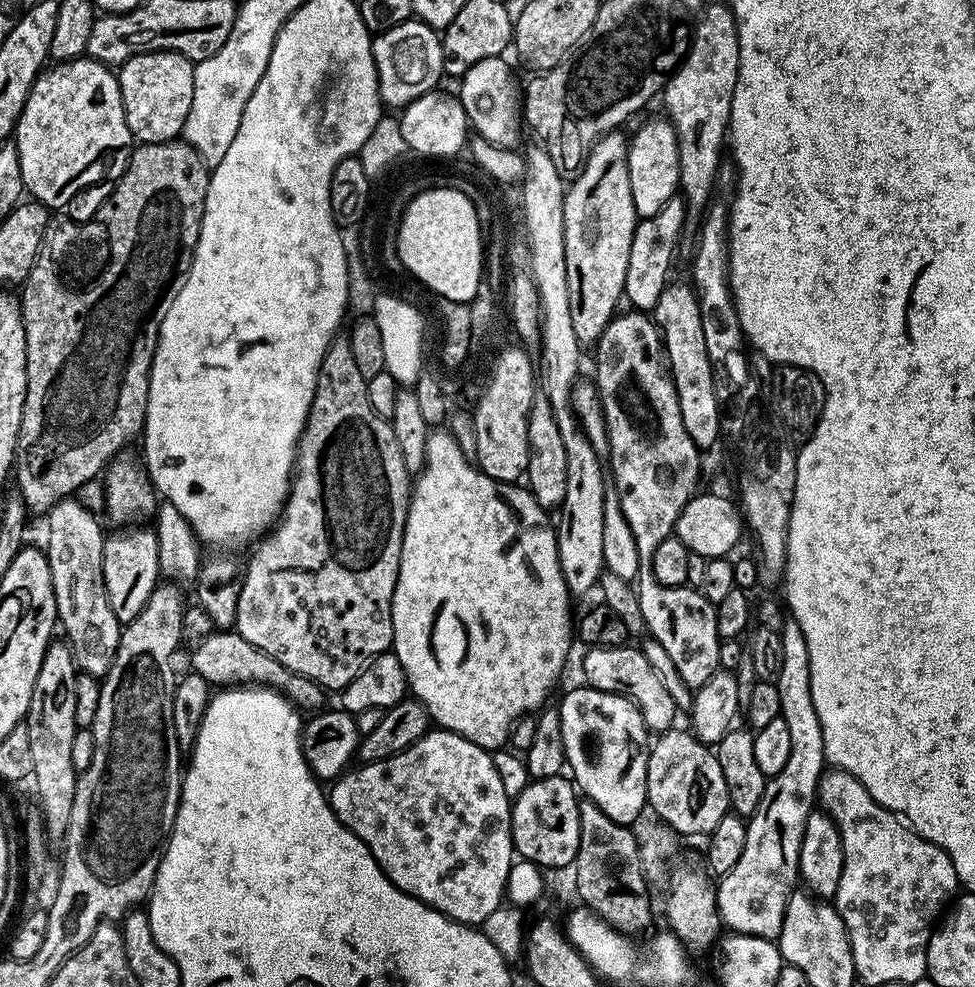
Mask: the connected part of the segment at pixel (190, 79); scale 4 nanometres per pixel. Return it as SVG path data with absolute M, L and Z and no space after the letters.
M142 52L119 65L120 93L126 126L140 144L177 139L184 131L186 114L194 98L194 64L177 52Z

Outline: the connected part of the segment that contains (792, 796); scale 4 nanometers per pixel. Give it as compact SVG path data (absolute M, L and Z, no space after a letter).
M791 618L785 619L780 637L782 638L782 658L786 662L800 660L800 682L786 682L787 680L776 682L778 695L782 701L780 716L786 722L788 733L790 733L790 758L786 761L786 766L778 770L778 774L767 777L762 790L762 802L758 802L758 810L754 810L754 814L746 820L748 826L746 846L742 849L734 870L719 877L716 884L716 905L720 911L723 927L742 936L757 936L771 941L779 937L788 899L798 884L799 847L802 846L807 816L814 811L814 805L818 800L820 778L826 771L822 722L818 722L818 714L814 710L814 698L810 698L810 654L806 654L806 640L802 635L801 627Z

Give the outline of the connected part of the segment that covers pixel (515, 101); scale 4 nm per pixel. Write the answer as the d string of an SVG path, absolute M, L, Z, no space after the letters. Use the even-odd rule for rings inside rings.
M495 56L476 62L461 76L458 99L463 104L471 129L494 145L515 149L520 140L522 106L520 88L505 57Z

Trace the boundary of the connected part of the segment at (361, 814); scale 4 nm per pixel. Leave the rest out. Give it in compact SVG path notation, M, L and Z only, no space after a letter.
M429 730L418 742L414 742L406 750L394 754L385 760L374 760L363 765L364 769L355 776L352 770L345 771L344 775L339 777L331 785L330 803L332 812L340 820L341 824L353 832L357 838L364 843L374 854L378 866L388 875L390 882L395 888L401 888L408 896L413 896L415 900L421 900L422 903L433 908L434 911L447 916L449 920L469 926L483 925L484 920L490 917L496 910L502 907L503 898L506 896L506 889L510 884L512 875L512 865L514 863L514 849L512 846L512 805L509 798L502 790L501 779L494 768L492 761L492 752L486 748L479 748L474 742L462 738L453 732L443 730Z

